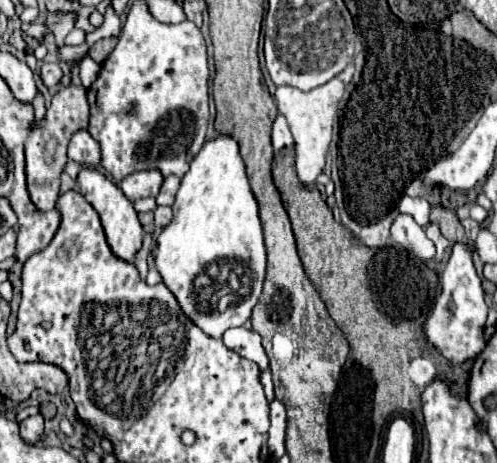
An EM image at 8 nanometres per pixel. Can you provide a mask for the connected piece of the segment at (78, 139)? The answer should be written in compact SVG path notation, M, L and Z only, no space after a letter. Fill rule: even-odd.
M77 130L69 140L69 158L83 166L97 166L101 162L99 144L87 130Z

